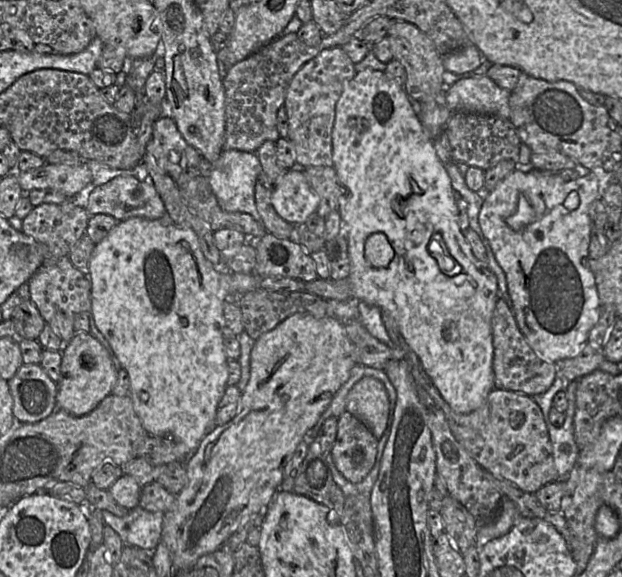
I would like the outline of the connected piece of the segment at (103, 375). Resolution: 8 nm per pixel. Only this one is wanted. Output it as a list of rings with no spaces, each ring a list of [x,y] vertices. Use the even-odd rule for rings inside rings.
[[[75,332],[72,339],[64,344],[61,353],[61,379],[56,395],[57,409],[65,410],[77,417],[86,415],[112,393],[117,383],[118,370],[113,365],[106,348],[90,332]]]

